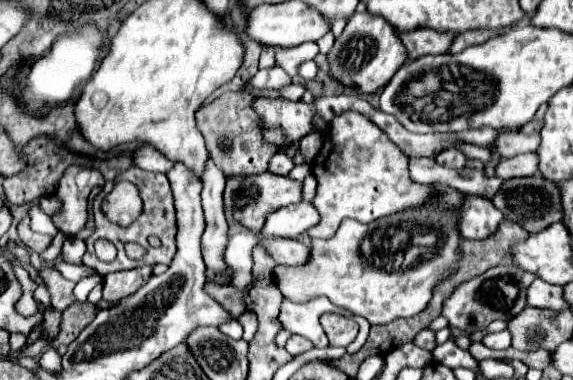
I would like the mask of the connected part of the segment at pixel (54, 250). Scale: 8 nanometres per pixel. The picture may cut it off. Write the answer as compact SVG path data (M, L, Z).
M58 231L57 235L52 241L51 246L49 246L46 251L41 253L43 265L50 265L56 258L59 257L63 243L67 238L68 237L65 234Z

